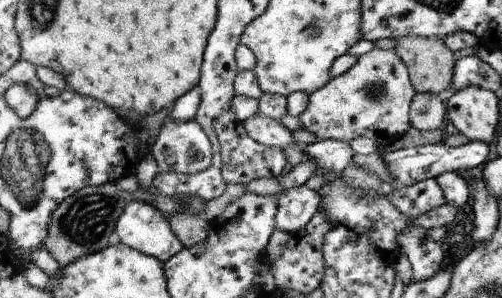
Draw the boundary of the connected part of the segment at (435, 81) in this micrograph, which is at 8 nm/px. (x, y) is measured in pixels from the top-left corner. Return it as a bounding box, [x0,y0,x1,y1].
[394,36,456,95]

